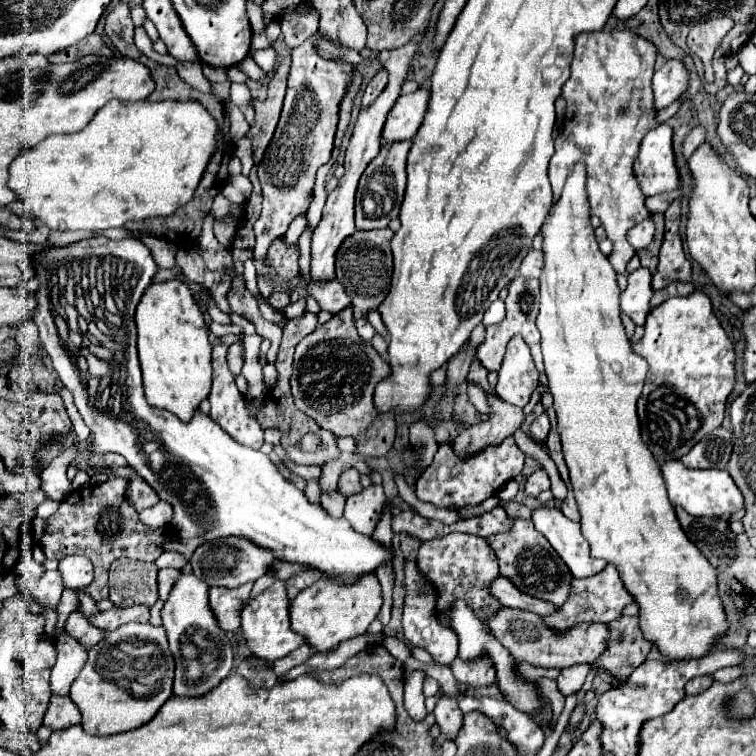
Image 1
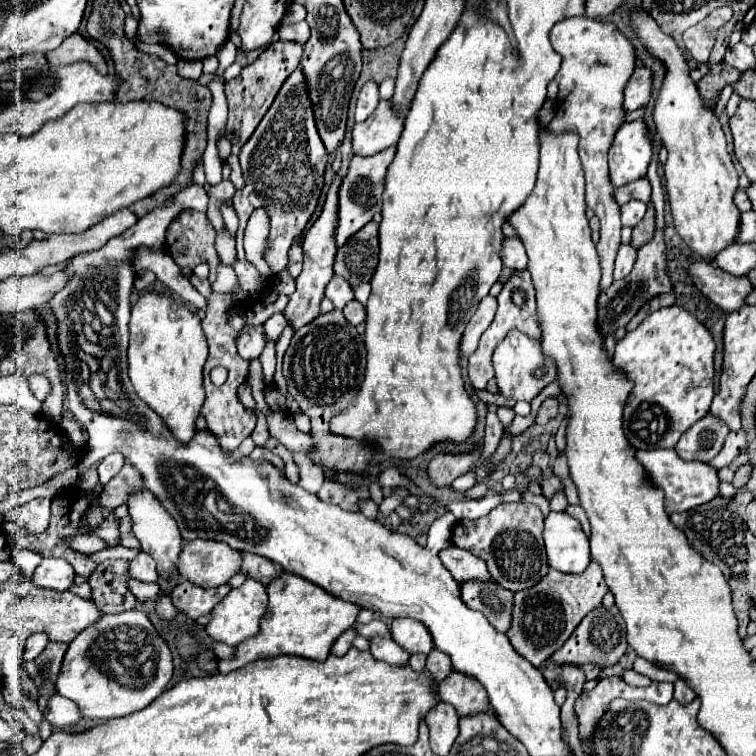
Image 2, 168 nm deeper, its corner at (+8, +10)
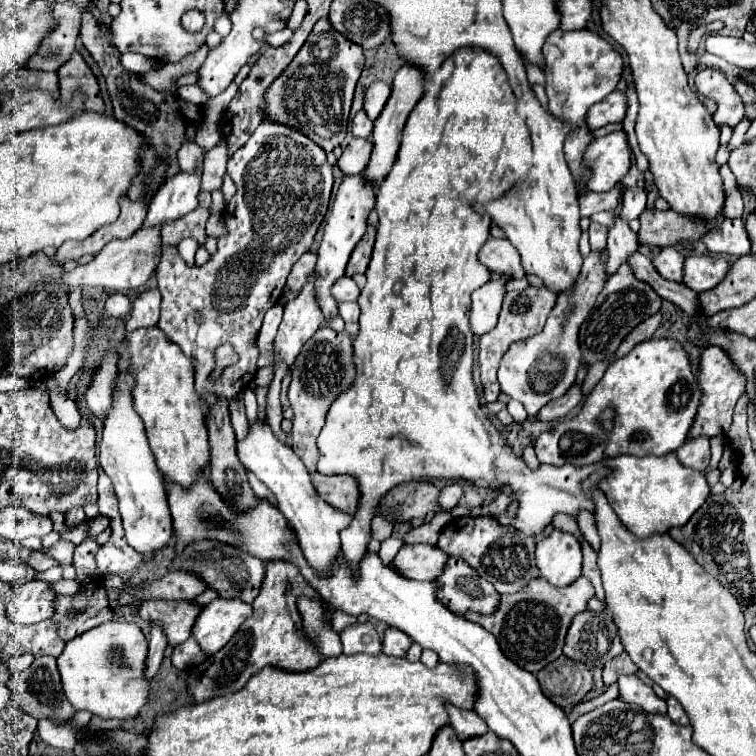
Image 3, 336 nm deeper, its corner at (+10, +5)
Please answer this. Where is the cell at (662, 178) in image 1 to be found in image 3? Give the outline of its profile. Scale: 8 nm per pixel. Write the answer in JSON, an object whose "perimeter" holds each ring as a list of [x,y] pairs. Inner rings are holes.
{"perimeter":[[[625,130],[595,138],[595,142],[585,150],[585,164],[593,170],[593,176],[585,184],[587,190],[607,192],[619,184],[631,168],[631,148]]]}

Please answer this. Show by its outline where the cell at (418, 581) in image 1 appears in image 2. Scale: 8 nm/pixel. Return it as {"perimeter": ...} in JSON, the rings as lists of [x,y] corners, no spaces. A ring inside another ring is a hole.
{"perimeter":[[[395,619],[391,625],[391,637],[407,653],[429,653],[433,649],[427,627],[415,619]]]}

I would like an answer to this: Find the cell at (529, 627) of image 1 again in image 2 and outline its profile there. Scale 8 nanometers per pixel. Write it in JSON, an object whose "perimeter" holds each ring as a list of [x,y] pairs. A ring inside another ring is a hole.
{"perimeter":[[[463,581],[461,597],[467,607],[481,611],[497,631],[505,633],[509,629],[513,609],[511,591],[493,581]]]}

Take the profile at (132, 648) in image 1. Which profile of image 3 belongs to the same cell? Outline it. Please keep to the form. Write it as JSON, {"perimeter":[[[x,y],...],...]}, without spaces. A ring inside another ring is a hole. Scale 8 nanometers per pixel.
{"perimeter":[[[105,622],[69,640],[57,658],[61,684],[75,710],[87,710],[105,720],[135,718],[149,702],[151,682],[145,676],[147,640],[135,622]]]}

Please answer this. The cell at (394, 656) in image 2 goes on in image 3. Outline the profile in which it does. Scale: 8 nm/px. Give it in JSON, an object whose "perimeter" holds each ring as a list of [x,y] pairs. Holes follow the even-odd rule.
{"perimeter":[[[371,622],[365,624],[353,624],[343,630],[341,634],[343,642],[343,652],[345,654],[357,654],[357,652],[367,652],[371,656],[377,656],[383,652],[383,642],[379,634],[375,632],[375,626]]]}

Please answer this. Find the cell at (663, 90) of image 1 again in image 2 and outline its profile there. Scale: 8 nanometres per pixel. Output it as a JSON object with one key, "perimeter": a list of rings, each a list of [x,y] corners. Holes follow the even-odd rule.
{"perimeter":[[[643,65],[633,71],[631,81],[627,81],[627,89],[625,89],[625,95],[623,95],[623,109],[625,111],[635,111],[649,101],[651,81],[653,81],[651,71],[645,69]]]}

